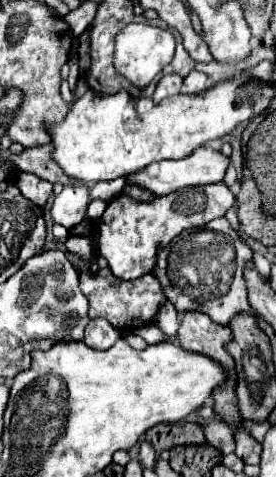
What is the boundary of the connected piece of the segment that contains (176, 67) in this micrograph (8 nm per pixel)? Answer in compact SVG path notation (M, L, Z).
M174 33L174 37L176 37L176 43L178 43L178 45L176 45L176 55L174 55L172 63L164 69L164 75L176 73L176 75L180 75L180 77L186 77L186 75L194 69L196 61L184 51L184 47L182 47L182 39L178 37L178 33Z

